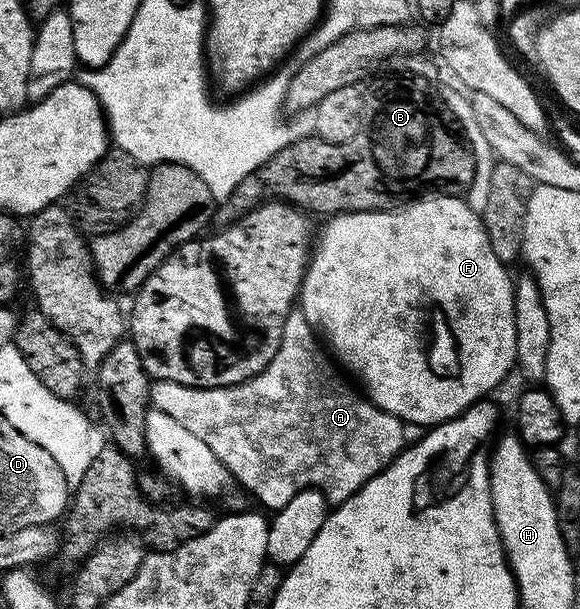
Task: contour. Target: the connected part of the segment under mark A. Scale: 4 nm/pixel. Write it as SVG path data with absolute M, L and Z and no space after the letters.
M294 309L287 317L287 325L283 327L283 341L279 341L279 353L275 353L271 365L267 365L267 369L263 369L253 379L249 379L245 383L237 383L234 387L188 387L159 379L150 386L150 404L159 408L163 413L168 413L170 417L175 417L175 421L179 421L179 425L191 429L191 433L195 433L195 437L199 437L199 441L203 441L203 445L207 445L207 449L211 449L211 453L215 453L215 457L219 457L223 466L233 474L234 480L240 486L242 483L246 487L244 490L250 496L253 494L263 506L270 507L270 512L277 512L283 505L287 505L287 501L291 501L291 497L295 497L295 493L306 491L308 487L322 491L330 505L342 503L351 498L359 489L363 489L363 485L367 485L367 481L375 478L380 471L390 467L397 456L405 450L407 444L403 439L404 423L400 419L396 419L391 413L376 407L364 394L358 393L356 395L337 376L337 371L333 368L334 360L328 354L325 356L321 352L320 342L322 343L322 340L319 338L318 332L309 324L304 313L299 309Z

